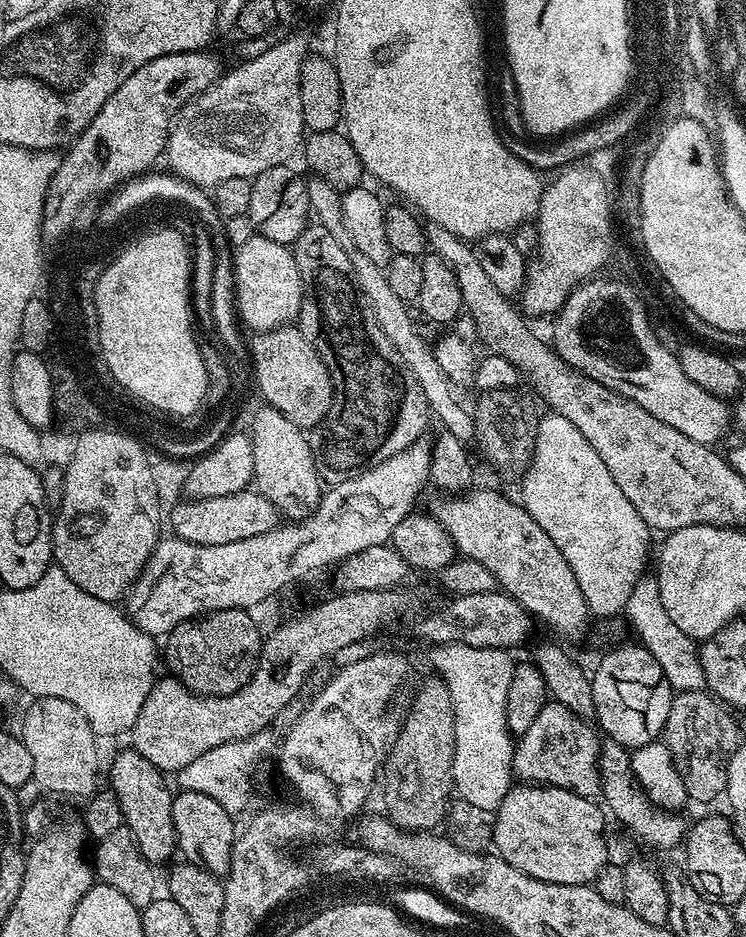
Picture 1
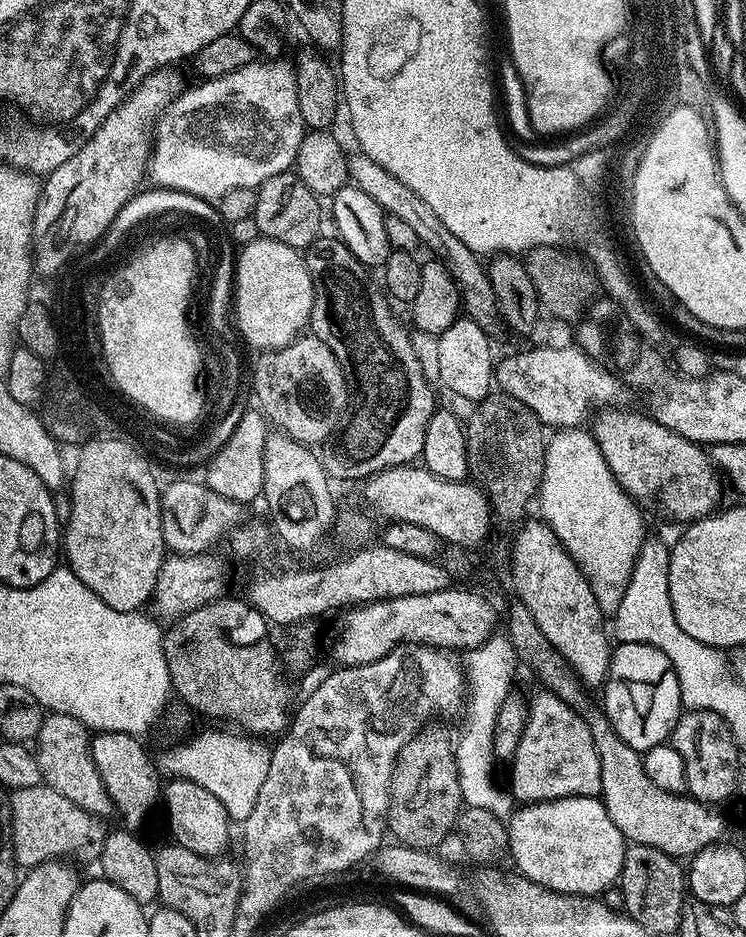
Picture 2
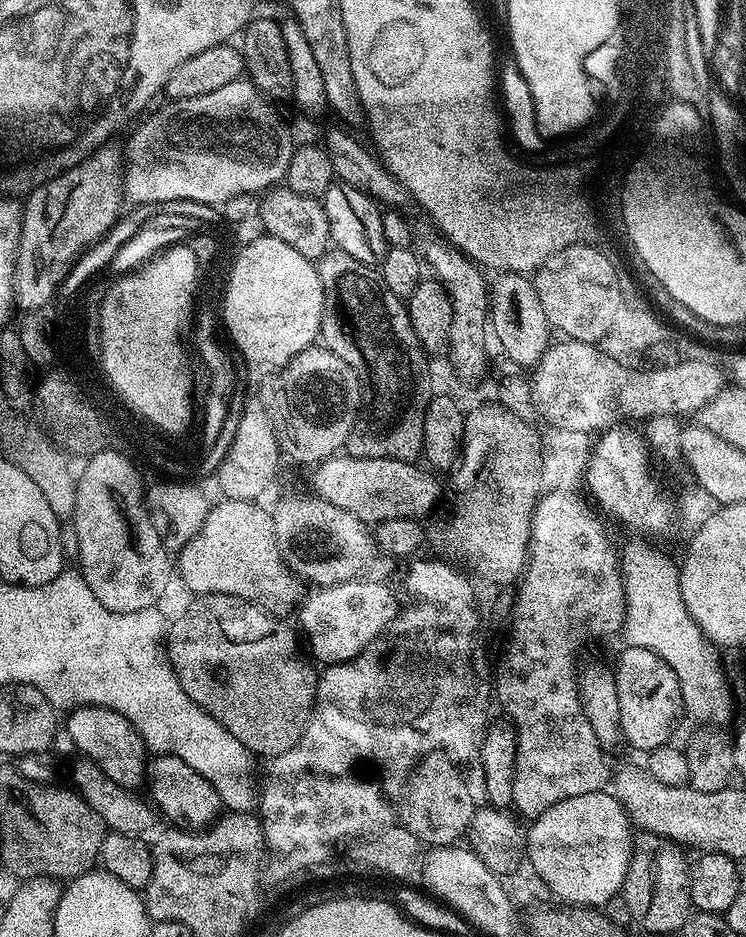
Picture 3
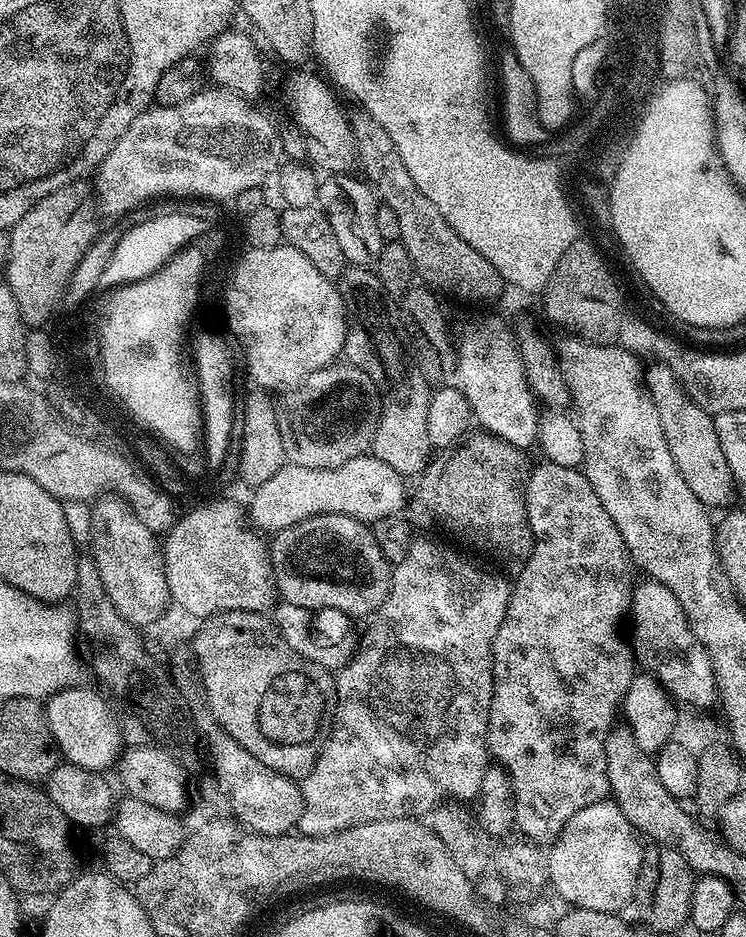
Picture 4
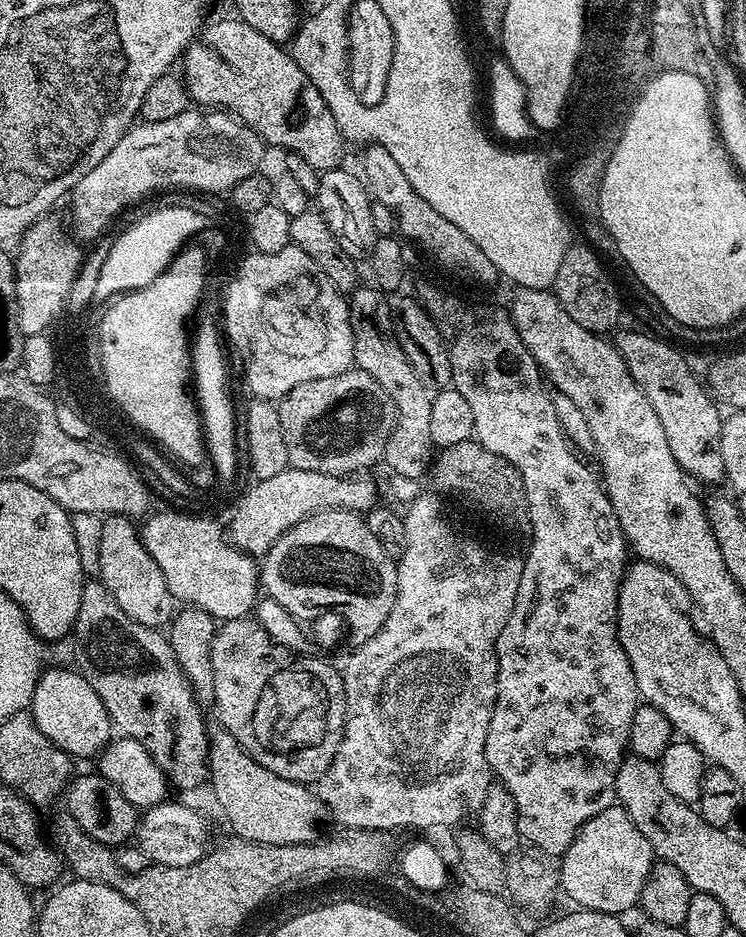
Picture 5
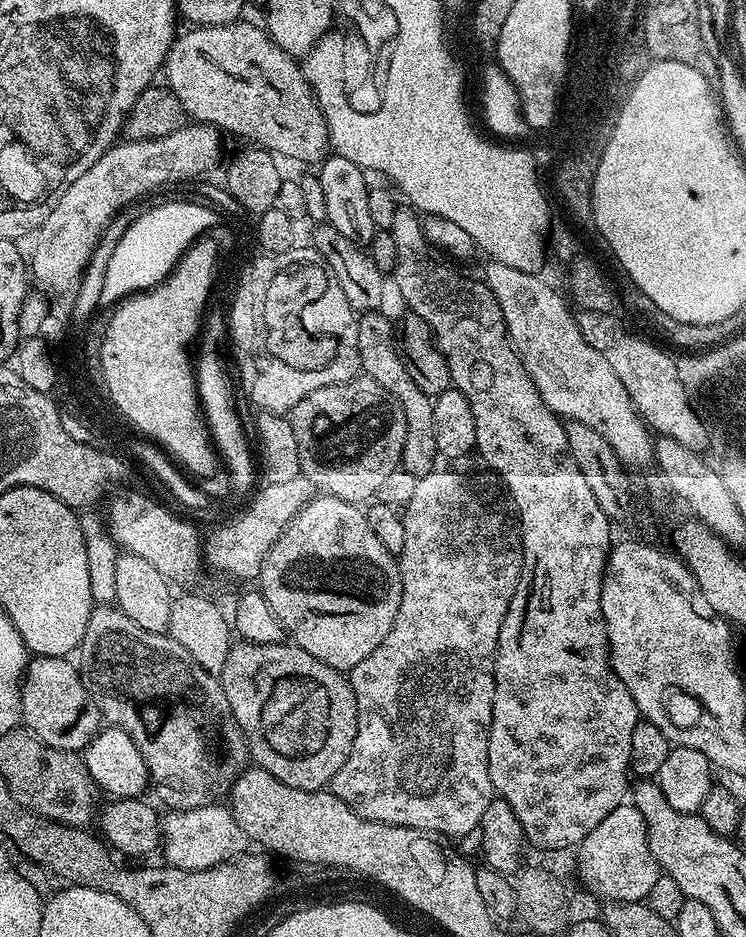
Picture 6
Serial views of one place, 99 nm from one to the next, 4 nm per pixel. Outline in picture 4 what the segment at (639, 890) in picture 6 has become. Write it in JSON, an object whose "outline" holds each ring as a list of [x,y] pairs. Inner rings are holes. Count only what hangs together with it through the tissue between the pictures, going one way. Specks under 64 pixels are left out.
{"outline":[[[611,799],[600,800],[596,804],[586,806],[586,810],[578,810],[578,814],[574,814],[574,818],[570,818],[566,822],[566,826],[561,830],[560,835],[555,840],[551,841],[550,847],[547,849],[548,857],[548,879],[550,881],[551,891],[556,891],[562,899],[565,900],[565,905],[573,908],[585,908],[586,910],[602,910],[603,912],[619,913],[620,908],[624,908],[633,903],[636,895],[636,883],[638,882],[638,874],[640,873],[640,857],[642,855],[641,837],[638,835],[635,828],[626,818],[626,814],[622,814],[622,810]]]}

